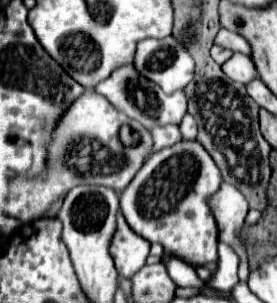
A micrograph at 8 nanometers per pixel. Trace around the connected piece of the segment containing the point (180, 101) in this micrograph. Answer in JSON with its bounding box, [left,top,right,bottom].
[96,65,186,129]

